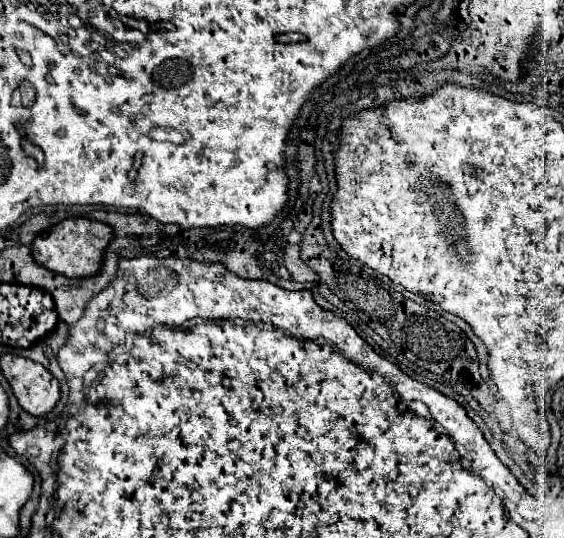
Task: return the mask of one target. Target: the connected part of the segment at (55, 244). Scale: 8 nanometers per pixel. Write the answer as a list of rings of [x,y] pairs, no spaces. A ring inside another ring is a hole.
[[[71,218],[37,234],[35,240],[31,242],[31,250],[33,250],[35,262],[53,272],[65,274],[69,278],[93,276],[99,272],[103,250],[107,248],[111,238],[113,238],[113,230],[107,224],[87,220],[87,218]]]

